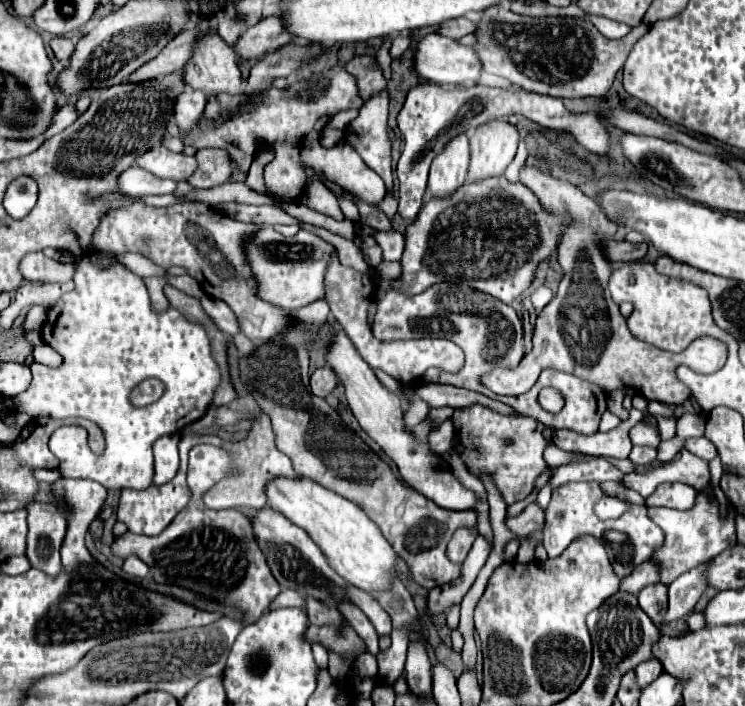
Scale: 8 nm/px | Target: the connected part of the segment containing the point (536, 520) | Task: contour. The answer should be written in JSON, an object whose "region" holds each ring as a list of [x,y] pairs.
{"region":[[[530,503],[520,515],[516,517],[506,517],[504,519],[506,527],[518,535],[518,537],[526,537],[528,533],[532,533],[534,529],[538,529],[544,523],[544,511],[538,507],[538,503]]]}

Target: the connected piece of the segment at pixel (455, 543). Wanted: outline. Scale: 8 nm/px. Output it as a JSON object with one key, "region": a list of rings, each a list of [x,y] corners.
{"region":[[[458,529],[450,543],[448,543],[448,551],[446,555],[450,557],[450,561],[460,561],[468,555],[472,543],[474,543],[474,537],[476,537],[476,531],[474,529]]]}

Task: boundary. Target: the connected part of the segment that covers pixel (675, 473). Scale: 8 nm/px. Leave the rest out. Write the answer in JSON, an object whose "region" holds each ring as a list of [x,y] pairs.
{"region":[[[681,450],[681,457],[666,464],[657,464],[654,468],[637,477],[624,477],[626,487],[638,491],[642,497],[650,497],[654,489],[662,483],[688,483],[694,489],[702,489],[710,479],[708,463],[698,459],[687,450]]]}

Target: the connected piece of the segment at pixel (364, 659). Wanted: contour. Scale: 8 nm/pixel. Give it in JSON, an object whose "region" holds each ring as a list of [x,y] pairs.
{"region":[[[362,653],[362,655],[356,659],[356,673],[358,673],[361,678],[376,677],[376,673],[378,673],[376,657],[372,657],[370,653]]]}

